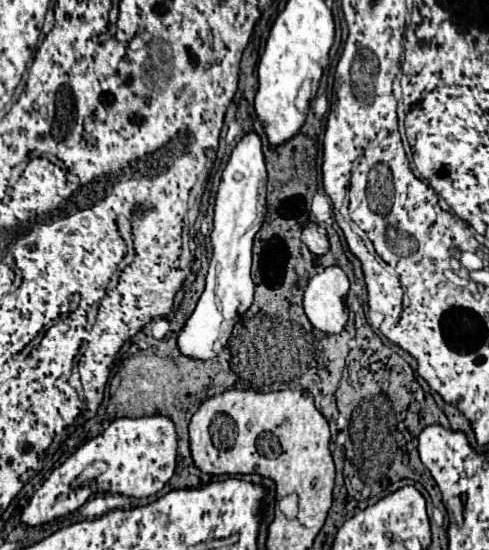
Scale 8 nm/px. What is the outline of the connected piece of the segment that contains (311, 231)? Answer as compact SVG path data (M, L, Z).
M308 223L302 231L302 243L310 249L312 255L320 257L324 253L328 253L330 243L328 243L328 235L320 231L320 227L316 223Z

